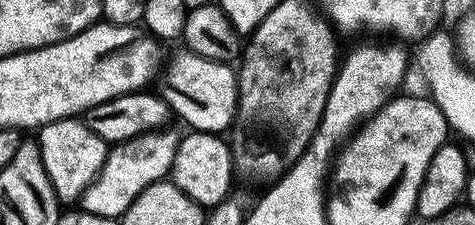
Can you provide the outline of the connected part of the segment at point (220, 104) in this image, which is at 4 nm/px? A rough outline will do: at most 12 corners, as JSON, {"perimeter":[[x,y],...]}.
{"perimeter":[[182,51],[166,66],[167,108],[201,133],[237,121],[239,79]]}

